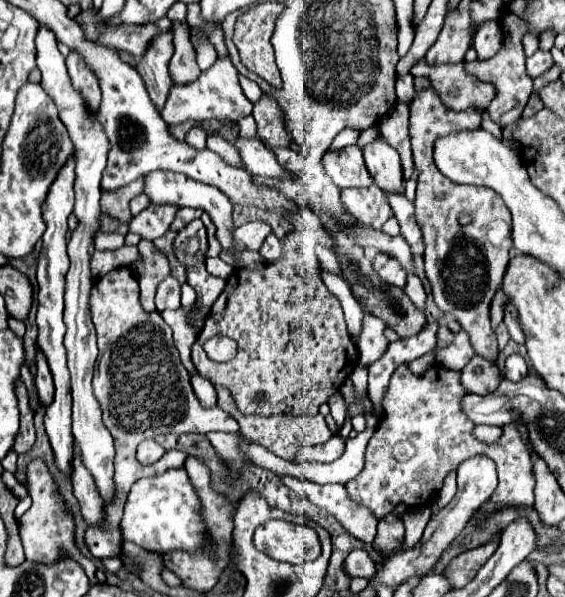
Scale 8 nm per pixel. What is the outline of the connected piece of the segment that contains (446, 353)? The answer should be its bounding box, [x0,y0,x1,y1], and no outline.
[437,330,475,370]

